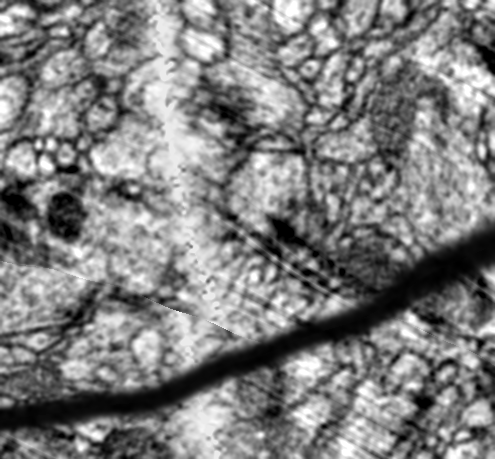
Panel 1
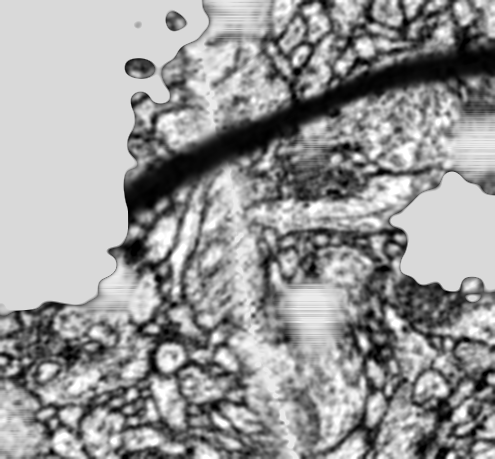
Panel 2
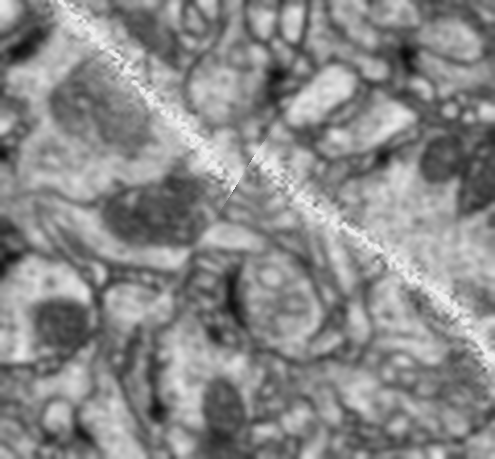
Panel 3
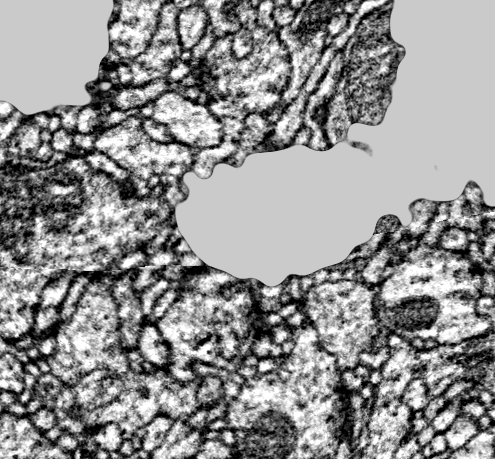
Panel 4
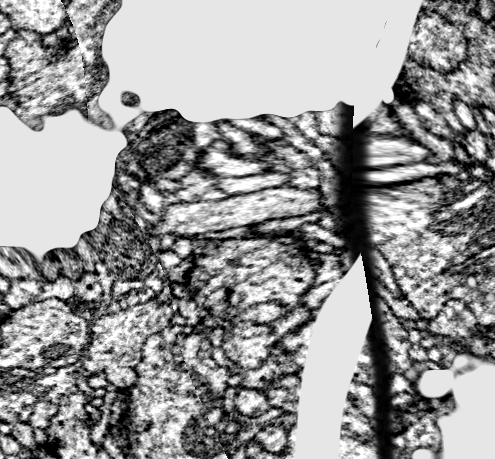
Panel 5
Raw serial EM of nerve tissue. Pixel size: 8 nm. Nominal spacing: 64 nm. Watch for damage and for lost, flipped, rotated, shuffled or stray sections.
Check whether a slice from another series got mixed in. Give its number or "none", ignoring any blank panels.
none

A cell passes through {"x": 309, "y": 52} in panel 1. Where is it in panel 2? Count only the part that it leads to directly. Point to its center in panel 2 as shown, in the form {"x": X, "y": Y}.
{"x": 294, "y": 33}

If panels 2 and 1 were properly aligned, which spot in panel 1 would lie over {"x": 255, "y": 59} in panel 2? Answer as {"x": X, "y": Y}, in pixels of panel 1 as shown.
{"x": 249, "y": 55}

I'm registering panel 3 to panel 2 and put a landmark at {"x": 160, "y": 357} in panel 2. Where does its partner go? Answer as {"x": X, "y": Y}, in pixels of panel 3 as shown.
{"x": 332, "y": 389}

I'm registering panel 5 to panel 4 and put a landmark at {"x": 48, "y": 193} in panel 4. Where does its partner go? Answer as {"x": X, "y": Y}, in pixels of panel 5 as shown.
{"x": 482, "y": 201}

